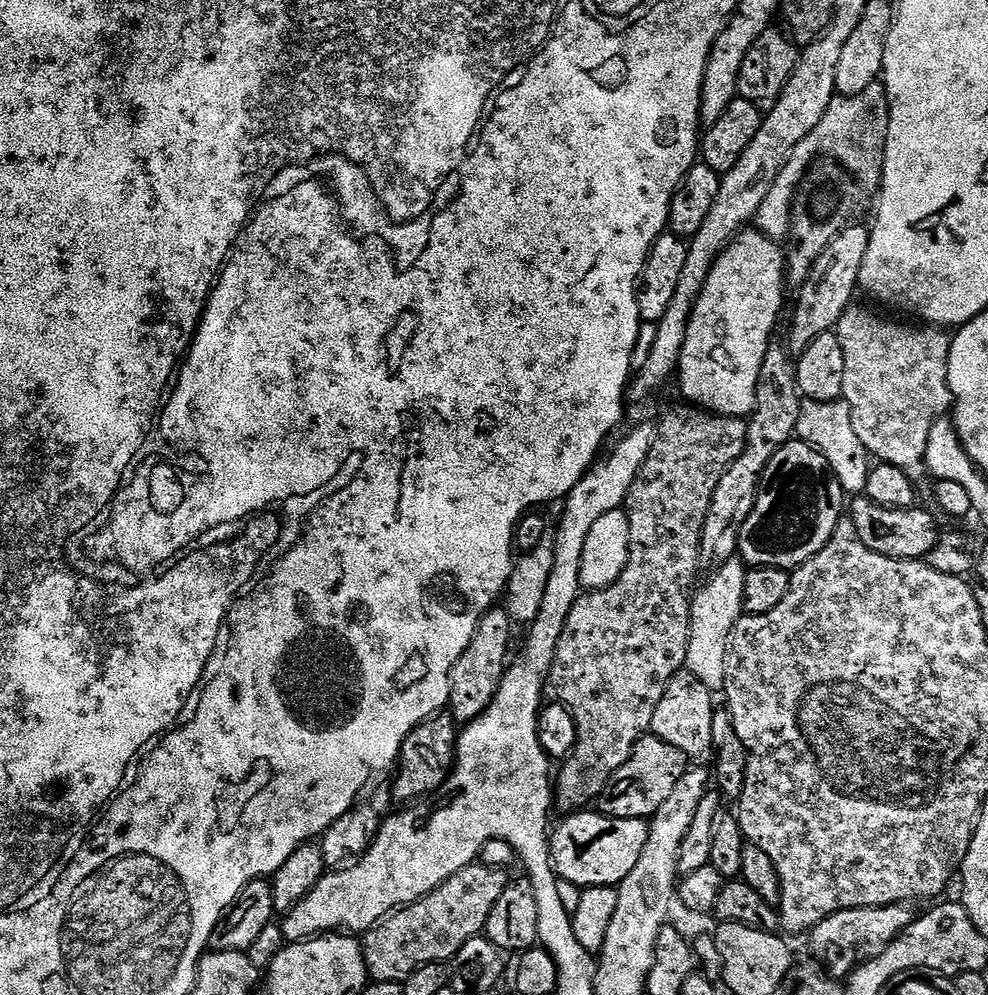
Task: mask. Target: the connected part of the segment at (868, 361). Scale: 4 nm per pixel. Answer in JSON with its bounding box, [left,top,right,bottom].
[834,306,952,486]

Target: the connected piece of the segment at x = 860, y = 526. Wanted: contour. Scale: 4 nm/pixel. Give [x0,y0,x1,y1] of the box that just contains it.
[850,494,941,560]

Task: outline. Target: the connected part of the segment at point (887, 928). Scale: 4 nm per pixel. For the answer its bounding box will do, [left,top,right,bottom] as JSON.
[812,903,918,978]

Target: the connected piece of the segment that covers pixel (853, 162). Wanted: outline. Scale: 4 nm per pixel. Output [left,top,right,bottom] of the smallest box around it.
[756,83,888,242]

